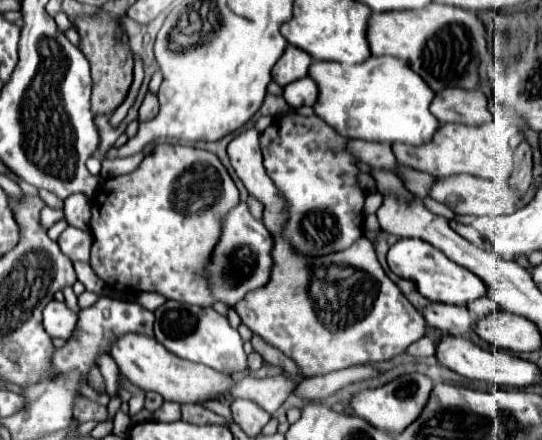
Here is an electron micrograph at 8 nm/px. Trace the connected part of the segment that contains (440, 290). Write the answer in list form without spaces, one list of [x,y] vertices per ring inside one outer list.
[[[399,239],[389,249],[387,263],[389,263],[389,269],[397,277],[413,281],[417,291],[423,297],[427,297],[429,301],[439,301],[439,303],[449,303],[449,305],[467,305],[469,301],[487,295],[487,287],[477,275],[473,275],[465,267],[459,267],[457,263],[449,261],[439,249],[431,247],[429,243],[425,243],[421,239]]]

